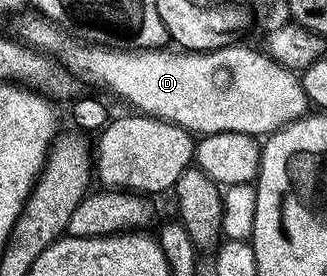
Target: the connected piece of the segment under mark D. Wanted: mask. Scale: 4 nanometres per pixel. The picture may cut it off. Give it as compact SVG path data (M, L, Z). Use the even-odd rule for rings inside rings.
M30 16L34 17L18 21L17 36L22 44L57 55L76 77L115 93L120 100L135 105L139 114L171 121L194 135L232 131L258 139L291 121L299 121L311 108L301 76L263 50L261 53L237 43L208 53L175 51L170 47L128 49L87 44L59 29L47 17Z

